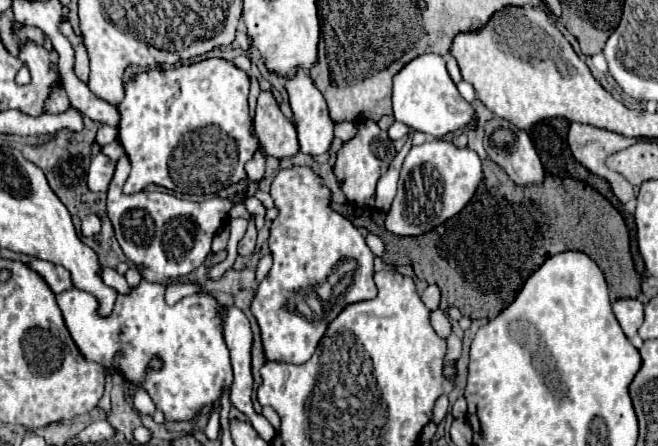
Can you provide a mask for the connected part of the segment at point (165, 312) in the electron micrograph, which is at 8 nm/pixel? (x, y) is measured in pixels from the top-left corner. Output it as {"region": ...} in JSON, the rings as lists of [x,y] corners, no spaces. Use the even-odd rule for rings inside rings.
{"region":[[[141,279],[137,287],[131,287],[127,295],[117,295],[111,315],[99,315],[99,299],[81,289],[69,289],[57,295],[57,305],[63,313],[65,325],[87,361],[101,363],[105,369],[115,369],[123,375],[131,391],[145,389],[159,411],[163,411],[167,421],[191,421],[205,405],[217,403],[221,393],[229,393],[233,383],[233,371],[229,363],[229,351],[223,339],[223,307],[207,291],[183,297],[175,305],[165,303],[165,285]],[[159,357],[161,367],[151,369],[149,361]]]}

